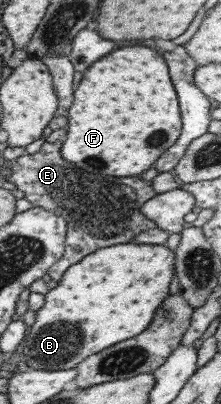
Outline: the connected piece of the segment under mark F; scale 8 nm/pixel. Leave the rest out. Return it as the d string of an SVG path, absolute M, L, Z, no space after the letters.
M129 46L129 48L121 48L121 50L115 50L113 54L109 54L105 60L99 60L97 64L93 64L89 68L89 72L85 74L85 80L81 84L81 88L77 90L77 100L75 100L75 106L71 108L71 128L69 128L68 137L64 143L63 154L67 160L72 163L83 166L85 170L89 172L95 172L95 177L103 176L139 176L143 172L151 170L157 164L157 160L171 148L177 144L177 140L181 138L181 132L184 129L184 118L181 114L181 104L179 104L179 94L177 94L177 88L171 80L171 70L169 70L169 64L167 60L153 48L149 46Z

